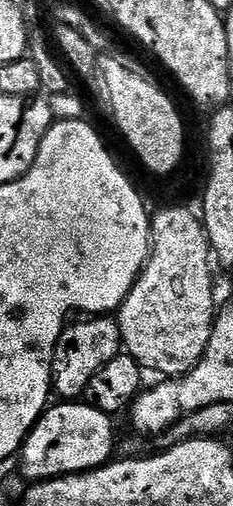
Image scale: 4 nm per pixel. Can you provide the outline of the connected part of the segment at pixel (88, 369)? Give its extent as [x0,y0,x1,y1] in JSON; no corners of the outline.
[52,314,123,402]

